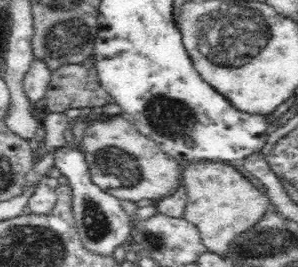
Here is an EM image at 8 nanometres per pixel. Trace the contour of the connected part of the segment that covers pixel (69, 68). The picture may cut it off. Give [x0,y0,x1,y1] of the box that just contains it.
[45,54,114,113]

